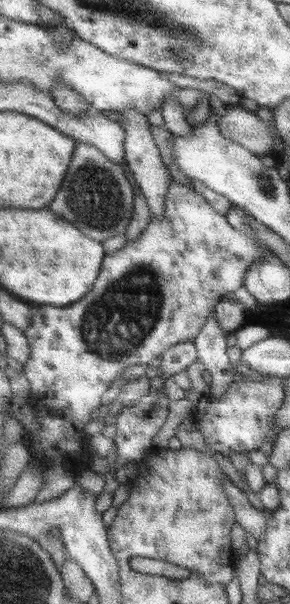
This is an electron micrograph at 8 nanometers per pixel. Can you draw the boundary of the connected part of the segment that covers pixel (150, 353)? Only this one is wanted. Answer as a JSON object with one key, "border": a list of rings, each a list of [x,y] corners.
{"border":[[[172,180],[165,208],[165,216],[153,216],[152,225],[144,231],[140,241],[129,241],[126,249],[106,257],[95,289],[83,301],[68,307],[36,306],[32,325],[25,331],[33,351],[32,359],[25,365],[33,385],[29,402],[42,424],[39,436],[33,437],[37,444],[27,467],[33,465],[44,484],[54,461],[61,461],[75,476],[90,467],[86,465],[86,457],[92,455],[88,433],[89,423],[94,422],[92,413],[102,409],[105,395],[122,373],[134,365],[150,366],[177,343],[196,339],[216,307],[246,283],[250,265],[266,257],[263,244],[236,229],[228,216],[220,213],[195,187]]]}

